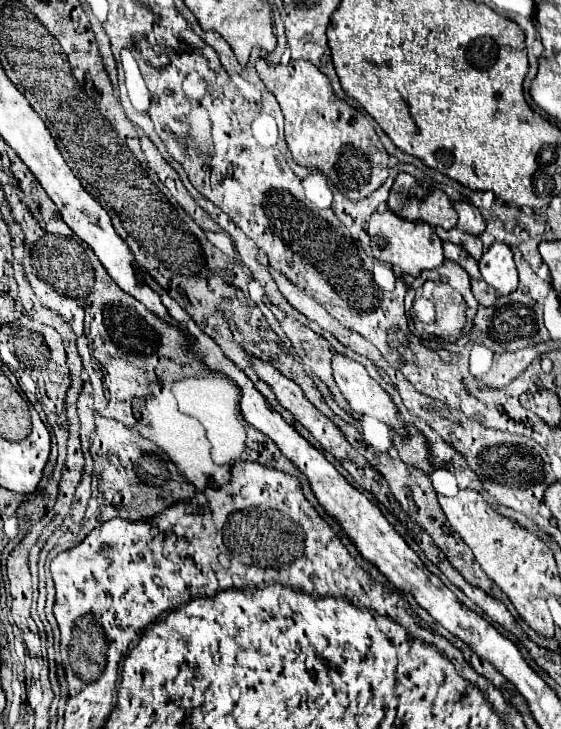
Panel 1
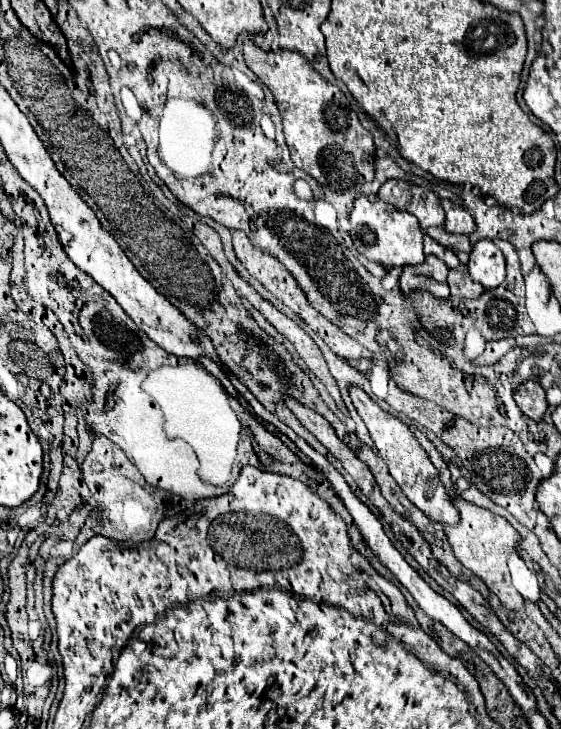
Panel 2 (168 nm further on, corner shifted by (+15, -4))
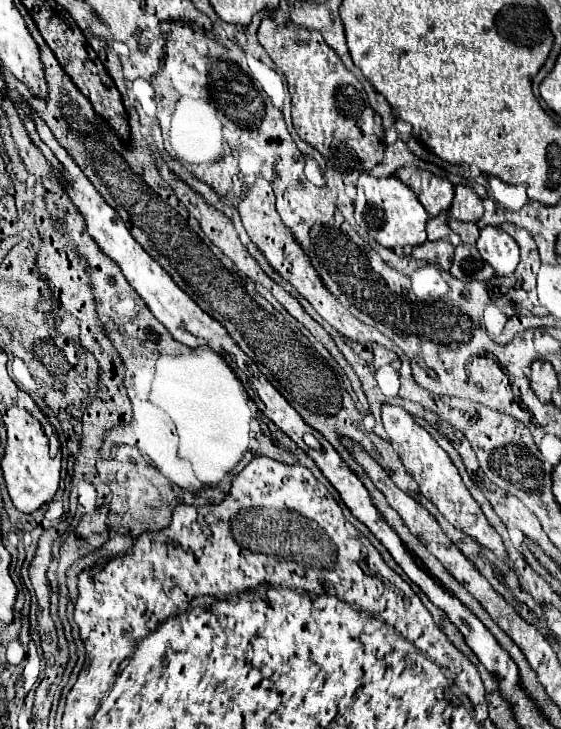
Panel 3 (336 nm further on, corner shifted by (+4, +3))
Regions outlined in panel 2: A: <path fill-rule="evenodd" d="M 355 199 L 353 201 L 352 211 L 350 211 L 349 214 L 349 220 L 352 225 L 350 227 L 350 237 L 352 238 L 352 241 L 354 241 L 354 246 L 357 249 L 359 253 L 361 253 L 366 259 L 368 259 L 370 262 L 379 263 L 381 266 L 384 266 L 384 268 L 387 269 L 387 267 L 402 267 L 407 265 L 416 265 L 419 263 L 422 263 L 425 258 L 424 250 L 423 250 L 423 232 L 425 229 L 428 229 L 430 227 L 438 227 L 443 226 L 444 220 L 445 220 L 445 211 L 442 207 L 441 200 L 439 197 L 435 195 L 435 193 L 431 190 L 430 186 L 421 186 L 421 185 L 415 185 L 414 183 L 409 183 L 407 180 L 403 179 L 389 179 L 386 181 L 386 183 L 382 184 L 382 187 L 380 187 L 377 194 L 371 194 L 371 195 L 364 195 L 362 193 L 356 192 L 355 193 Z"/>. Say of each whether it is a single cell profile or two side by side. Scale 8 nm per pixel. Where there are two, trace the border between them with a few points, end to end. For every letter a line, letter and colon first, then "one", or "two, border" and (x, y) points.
A: two, border (377, 194), (380, 198), (396, 207), (410, 212), (423, 230)

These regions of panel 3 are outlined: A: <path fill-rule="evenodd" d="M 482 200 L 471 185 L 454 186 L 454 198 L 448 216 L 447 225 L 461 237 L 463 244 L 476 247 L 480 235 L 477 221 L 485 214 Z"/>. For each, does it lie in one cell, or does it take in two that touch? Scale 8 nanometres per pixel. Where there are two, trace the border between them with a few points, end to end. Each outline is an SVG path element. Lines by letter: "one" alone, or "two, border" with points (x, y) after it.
A: two, border (448, 219), (454, 218), (476, 223)

